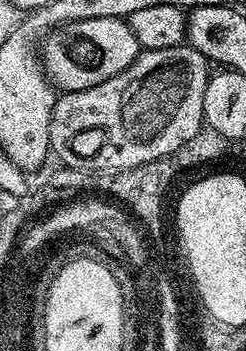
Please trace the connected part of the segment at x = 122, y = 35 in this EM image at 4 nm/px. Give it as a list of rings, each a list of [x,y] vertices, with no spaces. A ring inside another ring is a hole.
[[[117,16],[85,18],[52,27],[41,40],[41,63],[48,80],[63,92],[97,86],[130,66],[140,54],[130,23]]]

